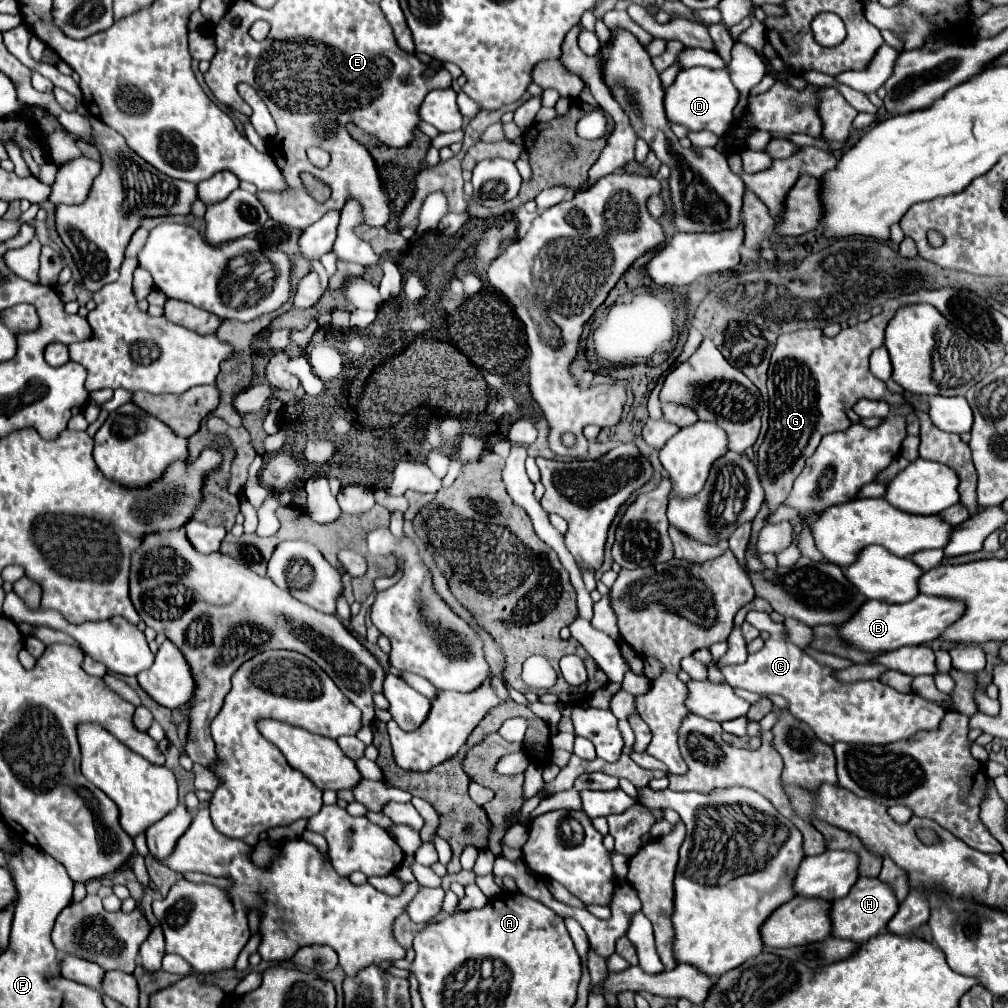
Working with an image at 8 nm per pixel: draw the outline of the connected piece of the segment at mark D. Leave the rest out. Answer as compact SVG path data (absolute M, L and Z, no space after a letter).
M687 68L681 70L671 86L665 88L665 114L669 122L681 124L693 132L709 130L717 136L725 136L725 132L733 126L733 108L739 100L739 90L733 86L729 72L709 70L709 68Z

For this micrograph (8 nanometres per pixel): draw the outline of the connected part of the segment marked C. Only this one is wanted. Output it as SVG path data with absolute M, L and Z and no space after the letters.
M749 612L746 620L759 630L767 630L770 634L769 640L765 640L763 650L751 654L747 658L747 662L737 664L737 666L723 666L719 669L725 676L725 682L733 688L741 688L741 690L749 690L749 692L759 692L759 694L779 694L783 698L787 698L789 702L789 712L799 718L801 722L805 722L819 740L827 742L827 744L835 744L835 742L859 742L859 744L889 744L895 740L903 740L913 736L919 730L933 730L939 726L941 718L943 718L943 708L939 708L933 702L927 702L923 698L919 698L917 694L901 694L885 684L881 684L879 680L861 680L855 684L841 684L833 678L833 670L819 666L809 654L805 654L801 648L797 648L795 644L791 644L785 636L783 636L783 624L775 624L769 614L765 612Z

